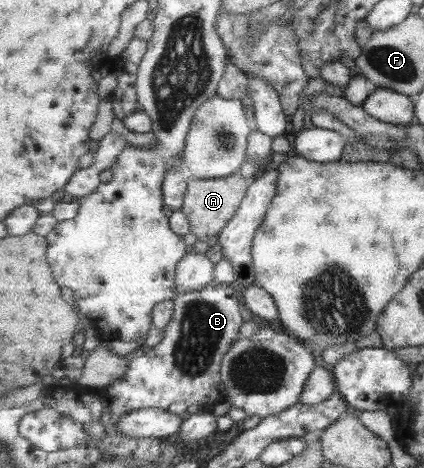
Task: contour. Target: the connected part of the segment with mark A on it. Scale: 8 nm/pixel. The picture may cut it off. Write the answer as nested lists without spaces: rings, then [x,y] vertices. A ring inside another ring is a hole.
[[[239,173],[221,179],[205,180],[194,177],[189,179],[188,192],[182,210],[189,217],[192,233],[198,240],[206,240],[211,235],[218,235],[227,227],[227,224],[236,216],[251,184],[251,179]]]

